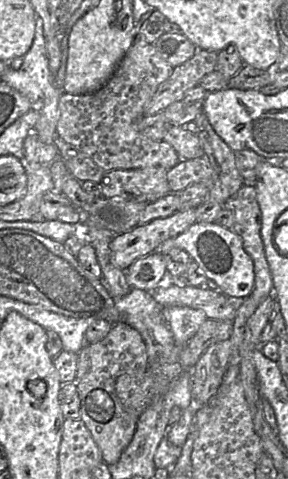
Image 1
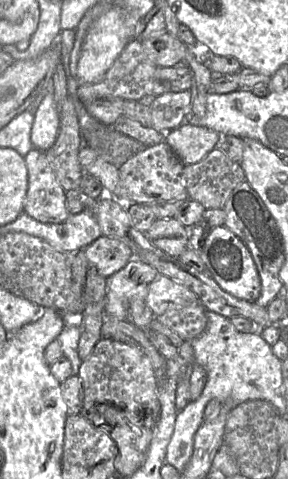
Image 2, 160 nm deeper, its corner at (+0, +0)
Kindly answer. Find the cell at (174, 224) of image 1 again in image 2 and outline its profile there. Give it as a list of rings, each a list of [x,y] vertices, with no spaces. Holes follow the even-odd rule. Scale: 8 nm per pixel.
[[[101,236],[83,249],[89,266],[108,278],[125,267],[133,258],[129,246],[114,238]]]

